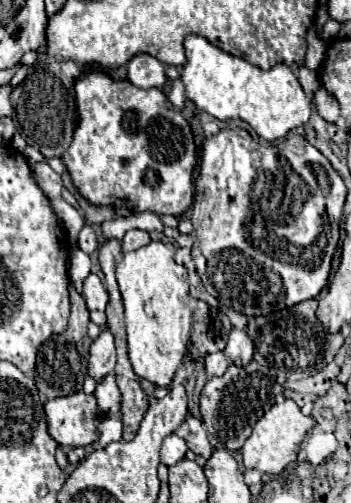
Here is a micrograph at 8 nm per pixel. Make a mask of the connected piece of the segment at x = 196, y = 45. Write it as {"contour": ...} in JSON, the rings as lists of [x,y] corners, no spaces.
{"contour":[[[188,35],[184,39],[184,49],[186,65],[182,67],[180,79],[186,87],[186,97],[194,101],[200,111],[210,113],[220,121],[242,119],[266,141],[286,137],[288,131],[304,125],[311,116],[312,103],[290,67],[280,63],[274,69],[264,71],[240,57],[220,51],[200,35]]]}

